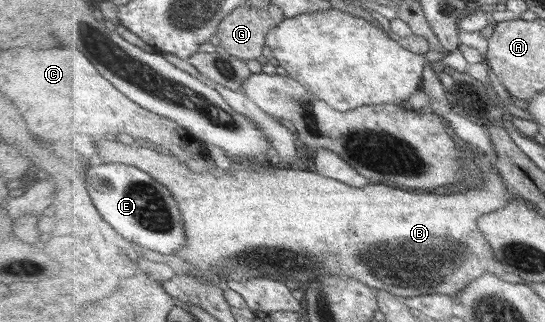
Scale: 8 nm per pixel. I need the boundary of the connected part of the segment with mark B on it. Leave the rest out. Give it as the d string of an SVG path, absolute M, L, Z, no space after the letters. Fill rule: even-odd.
M90 140L85 141L83 144L87 146L91 152L91 158L99 158L97 152L101 152L101 156L105 158L105 162L121 163L128 166L135 166L144 172L147 172L152 178L161 182L171 190L173 196L176 197L177 202L181 204L181 214L185 216L185 232L189 236L189 243L187 246L181 248L179 256L191 264L189 268L189 274L199 278L201 282L211 282L211 284L221 284L221 280L225 280L228 284L231 280L249 280L249 278L273 278L273 280L287 282L287 280L295 281L303 288L308 287L309 283L313 280L323 279L323 276L343 276L348 278L355 278L355 280L361 280L365 282L372 289L385 290L391 292L400 298L410 296L425 296L425 294L448 294L457 297L458 293L465 288L473 280L493 272L495 276L500 277L501 280L512 281L513 283L519 283L522 281L520 276L507 272L491 244L489 244L488 238L483 232L481 232L479 216L483 216L485 213L489 214L495 212L503 207L507 207L509 201L513 201L511 194L509 194L509 186L505 185L505 180L497 173L498 170L489 164L489 157L485 152L479 150L477 146L472 146L465 141L459 143L465 146L470 152L473 153L473 161L475 165L478 165L483 178L483 183L479 188L471 188L457 192L457 194L451 194L451 196L437 196L437 194L415 194L415 192L405 192L406 189L395 188L389 186L389 184L373 184L369 183L363 188L355 188L354 186L345 184L344 182L331 179L320 175L315 172L308 172L306 170L266 170L265 172L255 172L255 170L249 170L247 168L237 168L230 170L229 172L223 172L217 169L209 169L208 171L197 174L191 172L191 168L187 168L185 163L181 163L178 158L173 154L161 154L154 149L153 145L141 147L138 144L125 144L121 141L113 142L113 140Z

